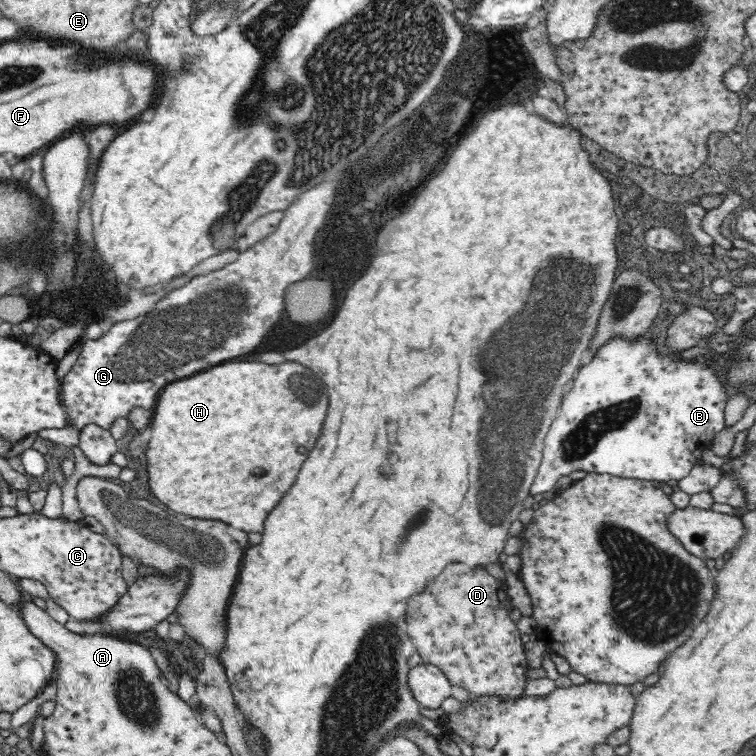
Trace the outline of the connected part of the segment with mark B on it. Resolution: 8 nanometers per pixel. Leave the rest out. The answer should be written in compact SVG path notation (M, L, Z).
M646 334L632 339L624 337L612 337L606 344L603 344L595 355L577 371L566 394L563 397L564 402L561 404L559 413L551 422L551 427L547 432L545 443L543 446L543 455L541 463L536 473L535 479L529 488L529 494L536 496L536 494L543 494L554 489L554 485L560 476L568 476L576 470L584 470L587 473L595 474L612 474L620 478L636 479L658 482L668 482L668 480L680 480L696 465L701 464L701 452L705 448L709 448L712 444L714 436L717 432L725 428L724 411L728 398L728 388L726 388L726 381L724 381L721 370L714 368L708 362L699 361L680 361L672 358L672 354L660 355L656 351L656 340L651 337L646 337Z

